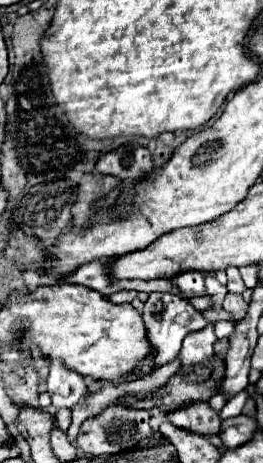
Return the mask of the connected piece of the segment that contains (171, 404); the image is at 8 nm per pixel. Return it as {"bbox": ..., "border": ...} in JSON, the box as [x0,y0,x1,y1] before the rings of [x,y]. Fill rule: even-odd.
{"bbox":[116,353,226,413],"border":[[[214,353],[206,363],[194,365],[188,371],[178,371],[176,375],[172,375],[168,379],[168,383],[164,387],[158,387],[156,391],[148,393],[146,397],[134,399],[134,397],[128,395],[128,397],[120,397],[116,403],[124,405],[124,407],[130,407],[130,409],[146,409],[146,411],[160,409],[162,413],[172,413],[172,411],[182,409],[182,407],[192,405],[192,403],[206,403],[220,389],[220,385],[224,381],[224,369],[226,369],[226,357],[220,357],[220,355]]]}

